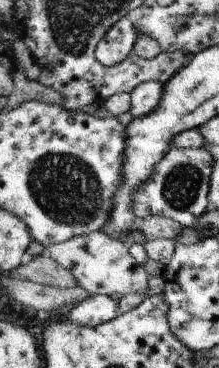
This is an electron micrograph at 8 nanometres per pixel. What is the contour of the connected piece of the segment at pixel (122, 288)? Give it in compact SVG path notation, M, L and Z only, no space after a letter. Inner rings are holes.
M105 231L79 236L62 244L51 245L46 253L69 270L91 295L141 294L145 298L149 291L149 272L131 254L131 243L112 237Z

